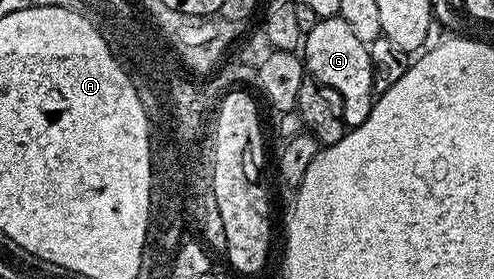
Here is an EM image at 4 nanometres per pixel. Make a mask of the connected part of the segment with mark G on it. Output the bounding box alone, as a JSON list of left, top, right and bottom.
[301,16,373,129]

